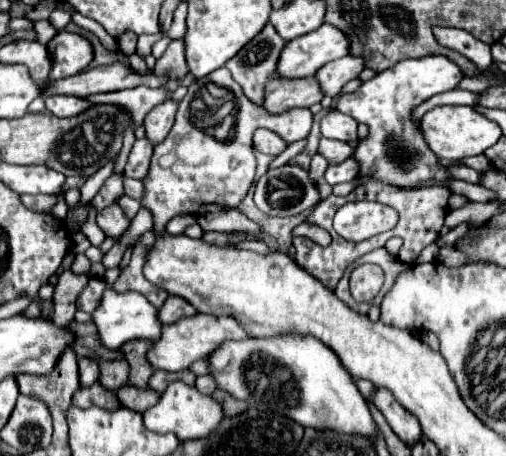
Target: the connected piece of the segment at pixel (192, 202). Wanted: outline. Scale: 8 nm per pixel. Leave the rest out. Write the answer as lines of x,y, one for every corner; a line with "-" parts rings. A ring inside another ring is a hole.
218,68
188,86
186,96
178,104
174,126
166,140
154,148
150,170
142,180
144,192
140,204
152,212
158,232
164,232
166,222
178,214
200,216
210,212
210,206
232,210
242,204
256,172
254,148
251,147
256,128
270,128
284,138
286,144
292,144
310,134
312,112
308,108
290,108
282,114
268,114
262,106
254,106
244,96
226,68
-
226,116
232,118
232,128
228,138
220,142
212,132

